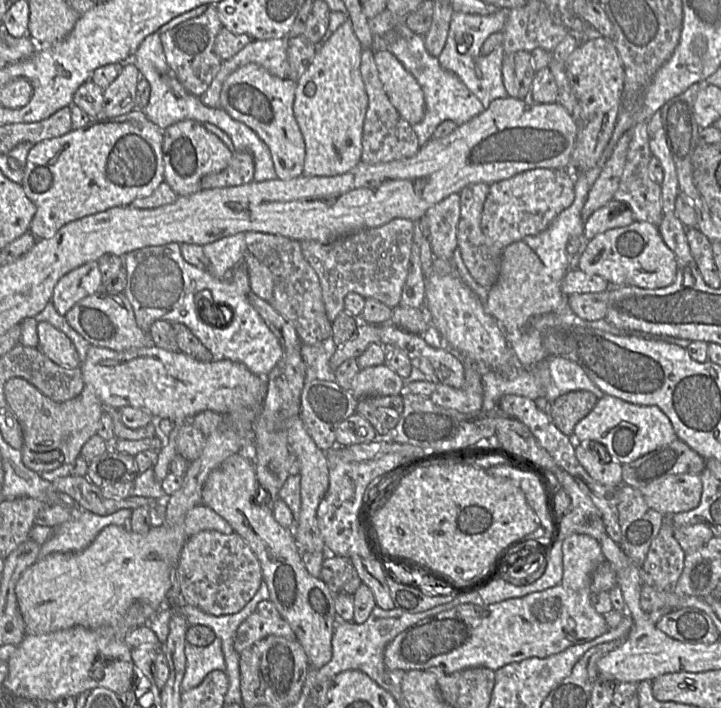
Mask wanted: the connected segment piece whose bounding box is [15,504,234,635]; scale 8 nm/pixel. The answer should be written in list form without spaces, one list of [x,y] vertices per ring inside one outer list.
[[[203,504],[192,508],[183,522],[169,526],[152,527],[147,534],[137,534],[124,526],[105,527],[84,550],[78,552],[48,554],[28,567],[15,584],[20,612],[26,635],[46,634],[58,630],[82,626],[98,629],[117,624],[130,606],[136,602],[149,605],[159,611],[168,605],[168,592],[172,587],[171,571],[178,564],[187,539],[204,530],[215,530],[223,534],[234,533],[231,525],[210,507]]]

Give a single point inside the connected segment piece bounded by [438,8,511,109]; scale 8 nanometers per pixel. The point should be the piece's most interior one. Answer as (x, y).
(482, 75)

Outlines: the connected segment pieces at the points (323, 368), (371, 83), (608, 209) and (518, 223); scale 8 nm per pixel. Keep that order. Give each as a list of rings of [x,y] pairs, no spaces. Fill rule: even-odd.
[[[331,336],[316,345],[302,344],[301,355],[306,366],[305,382],[313,380],[336,382],[335,371],[329,365],[336,348]]]
[[[371,48],[362,50],[360,72],[368,96],[368,108],[362,135],[361,162],[375,165],[414,156],[421,147],[417,134],[412,125],[399,114],[390,102],[379,78],[374,51]]]
[[[612,200],[595,211],[584,223],[586,241],[614,228],[630,225],[635,221],[631,208],[624,202]]]
[[[537,168],[490,185],[484,203],[481,229],[496,246],[505,249],[527,236],[544,231],[575,198],[575,179],[567,169]]]

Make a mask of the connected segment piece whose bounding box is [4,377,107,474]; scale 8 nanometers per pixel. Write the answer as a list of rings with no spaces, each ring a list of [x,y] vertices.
[[[20,377],[9,379],[4,390],[6,401],[23,429],[22,461],[39,474],[71,463],[80,456],[83,445],[97,433],[100,418],[107,409],[87,385],[77,397],[65,402],[53,401]]]

